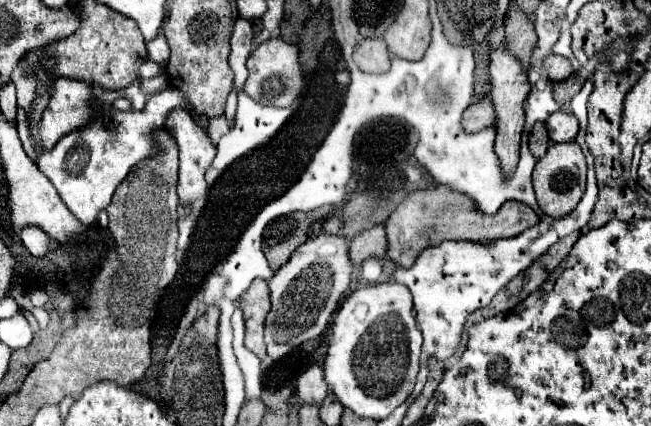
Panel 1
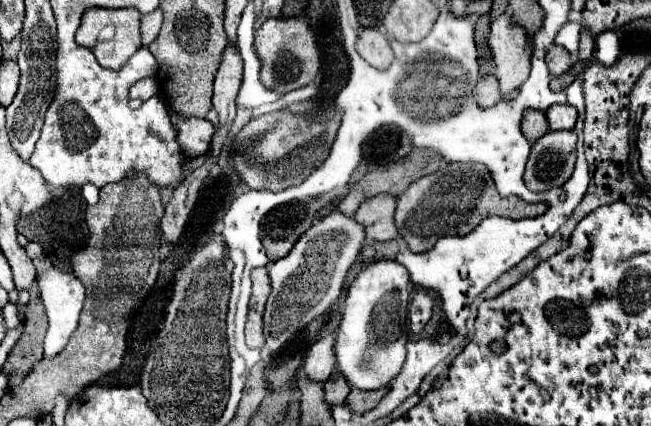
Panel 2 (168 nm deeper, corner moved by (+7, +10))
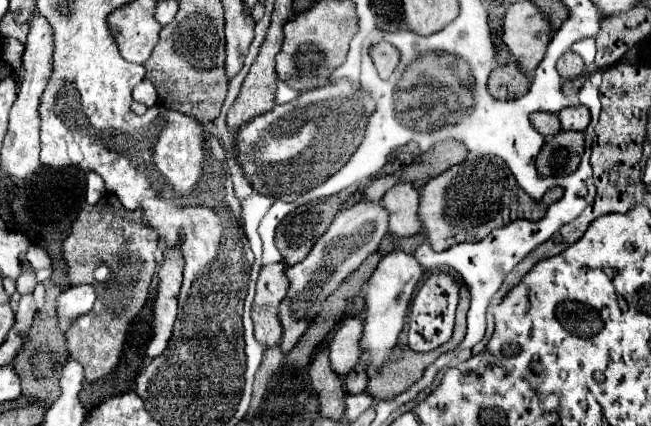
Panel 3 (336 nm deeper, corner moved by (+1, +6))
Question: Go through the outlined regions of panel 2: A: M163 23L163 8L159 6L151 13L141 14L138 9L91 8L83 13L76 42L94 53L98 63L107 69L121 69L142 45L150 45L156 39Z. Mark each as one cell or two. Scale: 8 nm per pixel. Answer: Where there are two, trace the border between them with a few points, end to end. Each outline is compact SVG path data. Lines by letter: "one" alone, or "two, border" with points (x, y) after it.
A: two, border (141, 14), (140, 38), (143, 44)

